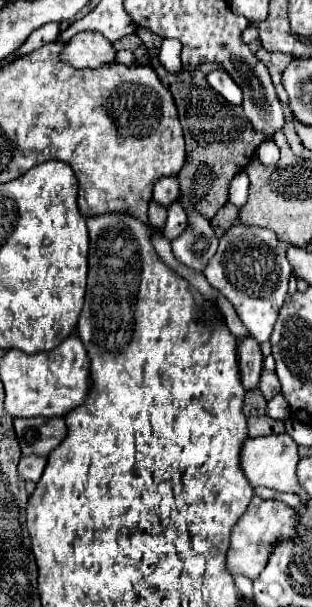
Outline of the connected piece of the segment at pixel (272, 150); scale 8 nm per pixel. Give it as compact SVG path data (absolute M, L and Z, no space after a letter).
M267 140L263 142L259 148L257 148L257 158L259 162L263 164L275 164L279 160L279 148L273 140Z

